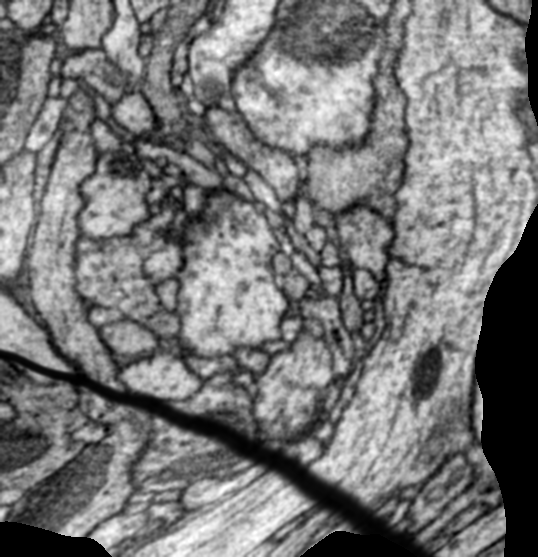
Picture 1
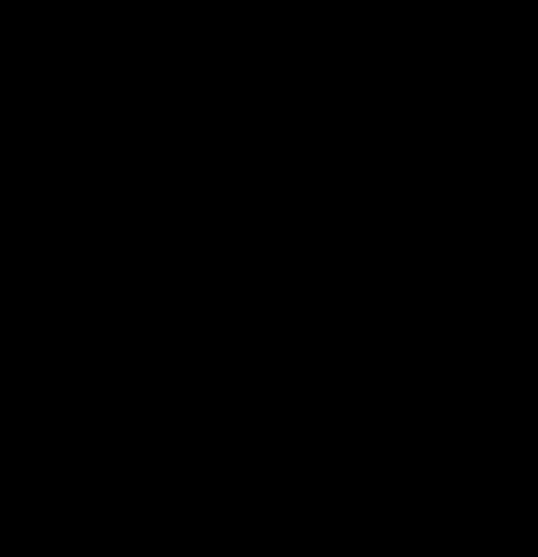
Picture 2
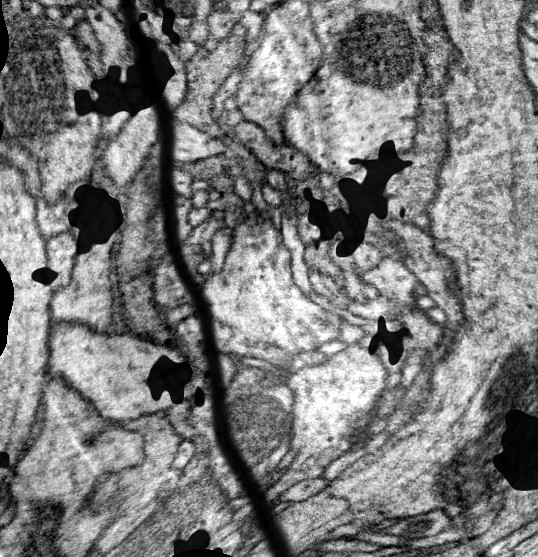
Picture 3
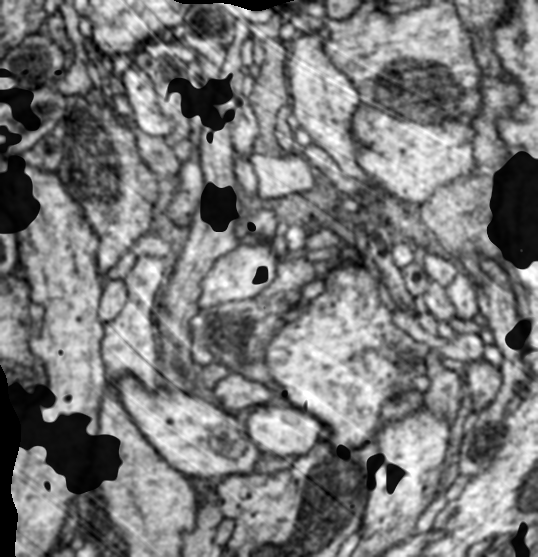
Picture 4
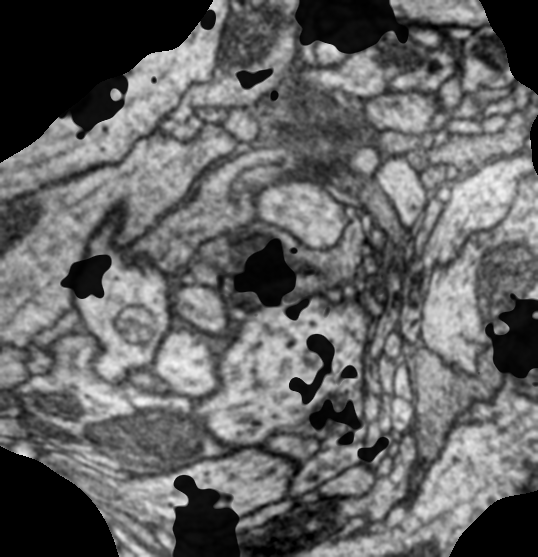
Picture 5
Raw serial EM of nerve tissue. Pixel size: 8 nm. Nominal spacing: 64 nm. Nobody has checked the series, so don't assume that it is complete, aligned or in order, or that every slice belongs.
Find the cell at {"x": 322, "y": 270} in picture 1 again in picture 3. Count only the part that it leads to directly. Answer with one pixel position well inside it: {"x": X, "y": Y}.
{"x": 365, "y": 256}

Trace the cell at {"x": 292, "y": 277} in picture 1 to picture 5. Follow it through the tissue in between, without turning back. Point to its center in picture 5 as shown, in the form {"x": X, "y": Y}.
{"x": 386, "y": 370}

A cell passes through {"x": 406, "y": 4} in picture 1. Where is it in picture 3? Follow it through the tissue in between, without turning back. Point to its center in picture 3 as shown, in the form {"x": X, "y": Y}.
{"x": 399, "y": 185}

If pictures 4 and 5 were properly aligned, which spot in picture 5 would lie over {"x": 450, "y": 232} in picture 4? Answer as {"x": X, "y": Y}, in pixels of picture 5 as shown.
{"x": 423, "y": 382}

